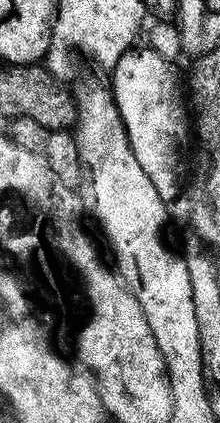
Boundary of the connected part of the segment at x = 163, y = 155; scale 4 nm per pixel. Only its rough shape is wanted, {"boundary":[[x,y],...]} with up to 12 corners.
{"boundary":[[129,49],[110,89],[165,204],[185,193],[186,90],[169,59]]}

